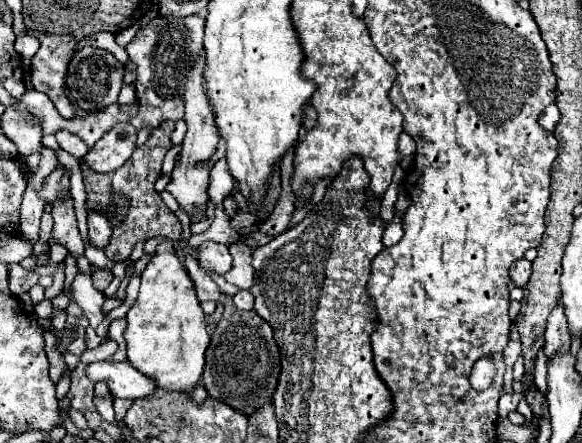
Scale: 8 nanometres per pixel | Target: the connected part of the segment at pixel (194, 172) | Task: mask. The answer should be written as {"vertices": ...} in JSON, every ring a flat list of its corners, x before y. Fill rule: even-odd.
{"vertices":[[197,56,191,72,187,74,185,94,183,94,183,104,185,104,183,120,187,124,187,134,181,144,179,166,173,168,171,182,165,188,179,202,179,208,185,210,189,214,189,218,197,216,197,220,205,218,205,210,207,210,207,202,209,202,207,184,209,184,209,170,211,168,203,166,203,164,213,158,217,144,219,144,219,136,217,136,217,132,213,132,213,112,209,112,209,102,205,100,205,92,203,92,203,66,205,66,203,56]]}

